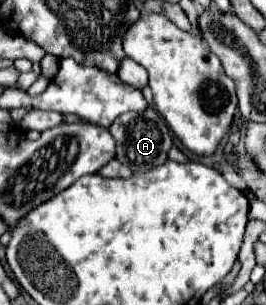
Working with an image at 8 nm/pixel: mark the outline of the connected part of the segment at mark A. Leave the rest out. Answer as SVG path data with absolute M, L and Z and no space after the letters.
M148 107L146 111L140 111L140 113L120 115L108 127L108 131L112 133L112 137L116 141L116 159L120 163L128 165L134 173L146 173L168 159L168 151L172 147L172 131L166 125L164 117L160 117L160 113L152 107Z

